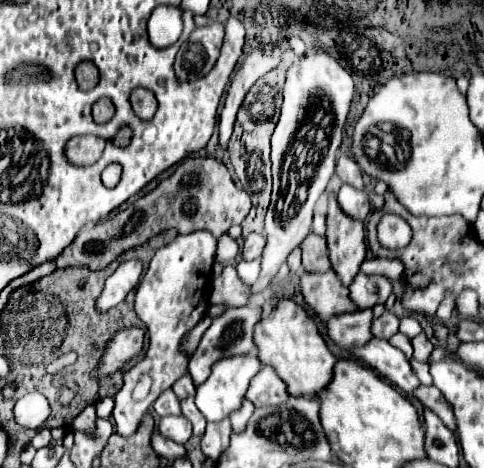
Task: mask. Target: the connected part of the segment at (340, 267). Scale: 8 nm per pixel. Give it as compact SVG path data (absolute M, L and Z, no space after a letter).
M331 181L327 187L329 193L329 213L327 213L327 247L331 269L339 275L339 279L349 287L359 273L361 263L367 255L365 243L365 225L343 215L341 207L337 205L335 193L341 187L341 181Z

